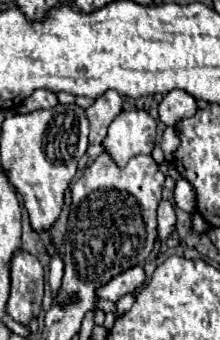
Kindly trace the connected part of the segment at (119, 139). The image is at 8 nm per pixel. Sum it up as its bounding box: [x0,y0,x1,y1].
[104,111,156,167]

